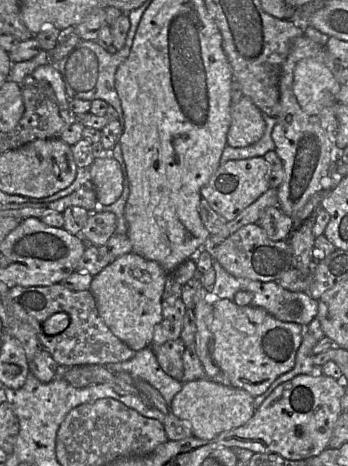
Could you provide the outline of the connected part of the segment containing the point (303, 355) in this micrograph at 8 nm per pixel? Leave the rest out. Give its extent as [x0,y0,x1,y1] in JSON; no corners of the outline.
[254,328,321,409]

